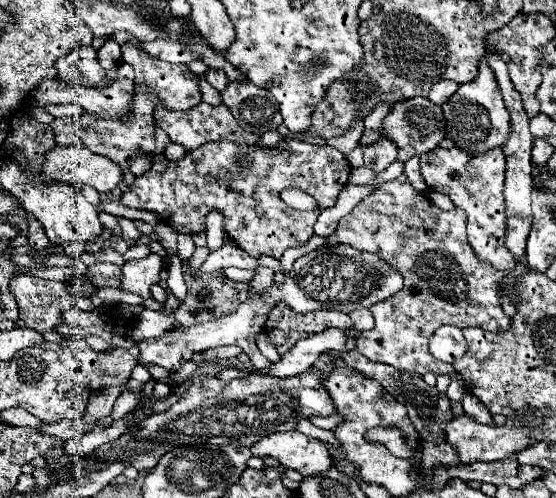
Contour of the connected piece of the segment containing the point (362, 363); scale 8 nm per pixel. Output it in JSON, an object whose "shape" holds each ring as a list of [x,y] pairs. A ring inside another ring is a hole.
{"shape":[[[349,350],[349,352],[339,354],[339,356],[343,356],[343,360],[345,360],[351,368],[355,368],[355,370],[363,372],[365,376],[377,380],[389,394],[393,394],[393,398],[395,398],[397,402],[401,402],[403,406],[407,406],[409,418],[411,418],[411,422],[415,424],[415,428],[417,428],[417,432],[419,432],[419,436],[421,436],[421,442],[423,442],[421,468],[423,468],[427,474],[429,474],[429,470],[431,470],[433,466],[459,464],[457,454],[455,454],[453,448],[445,442],[445,434],[443,434],[445,422],[449,422],[449,420],[453,418],[453,414],[451,414],[451,404],[449,404],[447,394],[441,394],[437,388],[427,386],[427,384],[423,382],[423,378],[417,376],[417,374],[397,372],[397,370],[393,370],[393,366],[385,366],[385,364],[381,364],[381,362],[371,362],[371,360],[367,360],[363,354],[359,354],[357,350]]]}

